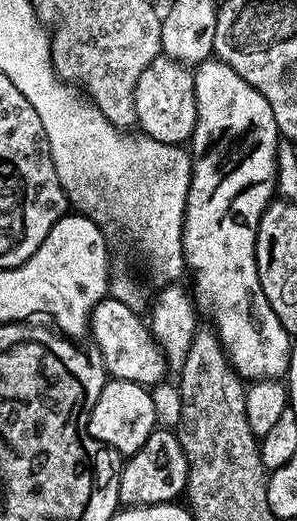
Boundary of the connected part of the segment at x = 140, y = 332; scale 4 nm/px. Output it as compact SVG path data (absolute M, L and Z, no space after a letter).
M113 298L102 300L90 315L90 336L96 342L100 358L113 379L155 386L168 373L166 355L154 340L147 321L138 316L141 315L135 309L124 306L124 302Z

